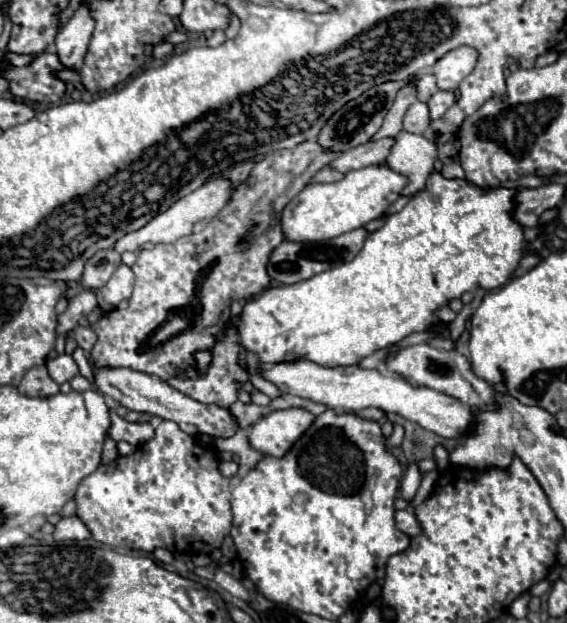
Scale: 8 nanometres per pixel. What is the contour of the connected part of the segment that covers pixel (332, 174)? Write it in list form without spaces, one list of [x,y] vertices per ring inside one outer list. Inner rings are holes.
[[[323,167],[323,169],[313,177],[313,181],[319,181],[319,183],[333,183],[333,181],[339,181],[341,177],[343,177],[343,173],[339,173],[337,169]]]

